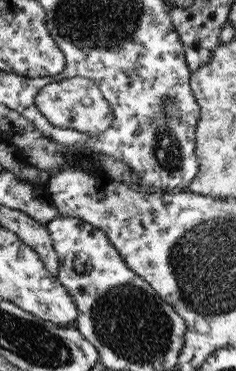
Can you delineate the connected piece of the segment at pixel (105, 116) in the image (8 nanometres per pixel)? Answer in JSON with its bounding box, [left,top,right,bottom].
[36,77,113,135]

